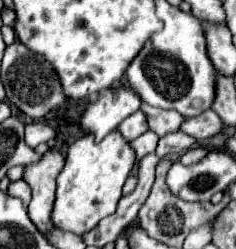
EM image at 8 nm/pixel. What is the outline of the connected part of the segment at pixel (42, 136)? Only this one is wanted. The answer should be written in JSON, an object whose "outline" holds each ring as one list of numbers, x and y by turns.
{"outline":[[32,122,32,124,26,124,26,144,30,148,36,148,38,144,42,142,48,142,56,138,56,130,48,124,40,124,40,122]]}

